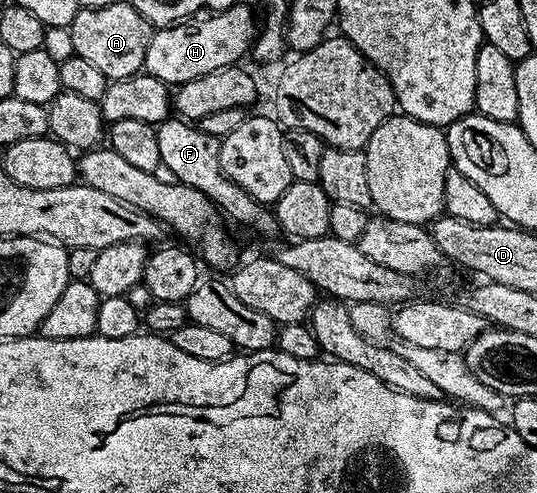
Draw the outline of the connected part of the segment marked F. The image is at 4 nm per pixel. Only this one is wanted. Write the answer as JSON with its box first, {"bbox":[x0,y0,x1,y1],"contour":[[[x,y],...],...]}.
{"bbox":[156,119,279,237],"contour":[[[167,119],[156,128],[156,144],[160,147],[161,165],[168,167],[172,175],[176,175],[178,184],[187,185],[196,191],[200,191],[215,209],[226,213],[238,225],[247,225],[258,233],[270,237],[279,232],[278,222],[274,220],[274,214],[262,202],[252,199],[244,187],[232,183],[224,175],[220,167],[220,141],[219,138],[208,135],[198,128],[197,124],[185,119]]]}

